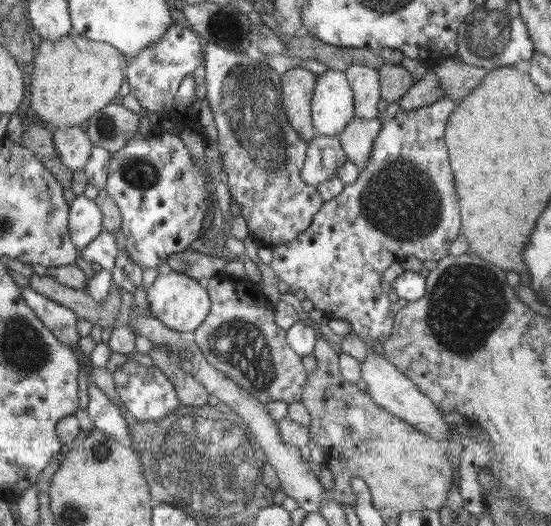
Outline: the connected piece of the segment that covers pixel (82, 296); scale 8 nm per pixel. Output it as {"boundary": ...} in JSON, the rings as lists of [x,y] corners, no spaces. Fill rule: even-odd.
{"boundary":[[[33,273],[29,277],[29,287],[34,292],[69,308],[79,319],[84,318],[93,325],[108,326],[114,323],[120,312],[121,292],[116,284],[109,288],[107,297],[101,302],[96,302],[88,291],[66,286],[50,275]]]}

